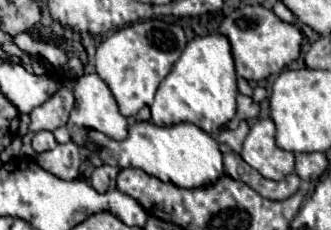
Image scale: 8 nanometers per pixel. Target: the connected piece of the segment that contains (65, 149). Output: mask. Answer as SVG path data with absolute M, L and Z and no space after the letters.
M74 141L56 145L56 149L36 155L36 163L60 179L76 179L80 167L80 147Z

